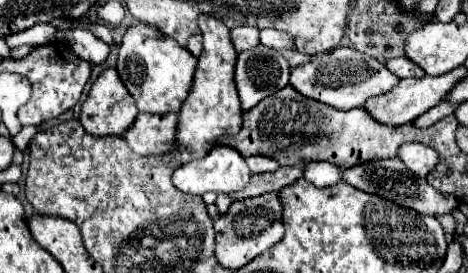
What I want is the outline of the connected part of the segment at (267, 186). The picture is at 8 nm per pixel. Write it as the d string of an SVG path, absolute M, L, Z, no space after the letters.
M279 167L275 173L259 173L259 175L251 177L251 181L247 183L245 189L241 189L239 193L231 193L231 197L233 199L247 199L247 197L259 197L269 191L281 191L287 185L301 179L303 173L305 173L303 167L295 167L295 169Z

